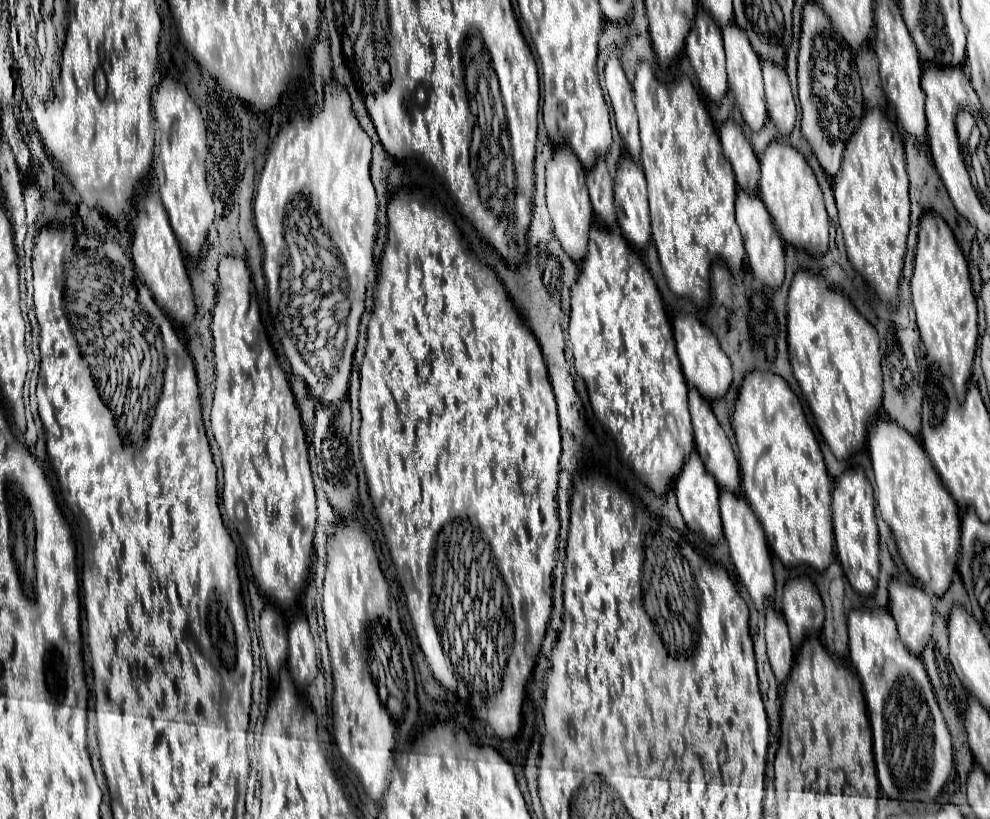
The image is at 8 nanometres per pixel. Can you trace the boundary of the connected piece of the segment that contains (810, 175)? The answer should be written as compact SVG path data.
M771 141L763 155L759 157L759 161L761 161L759 197L769 209L777 231L781 231L781 237L795 247L807 249L811 255L825 253L829 243L829 219L821 187L803 153L791 145Z

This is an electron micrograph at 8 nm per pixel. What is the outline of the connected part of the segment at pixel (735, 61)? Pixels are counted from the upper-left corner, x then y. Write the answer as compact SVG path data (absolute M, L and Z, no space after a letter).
M731 21L723 29L723 41L725 41L725 53L727 53L727 75L729 75L729 89L735 95L735 101L743 113L745 123L753 129L759 131L767 119L767 107L765 107L765 89L763 89L763 77L761 77L761 59L753 51L749 37L745 31Z

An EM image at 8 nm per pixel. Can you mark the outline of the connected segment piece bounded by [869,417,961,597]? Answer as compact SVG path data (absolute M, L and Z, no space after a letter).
M877 419L869 429L869 455L877 481L877 505L883 521L891 527L899 553L913 577L941 597L955 573L961 521L957 503L933 471L929 457L909 431L893 419Z

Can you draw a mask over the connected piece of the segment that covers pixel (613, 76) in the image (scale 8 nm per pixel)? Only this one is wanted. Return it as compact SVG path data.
M611 55L605 65L605 87L613 105L615 123L623 137L625 149L635 161L639 161L641 141L639 141L639 123L637 123L637 113L633 103L633 89L623 73L623 67L617 55Z

